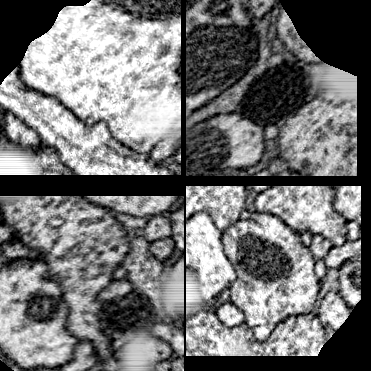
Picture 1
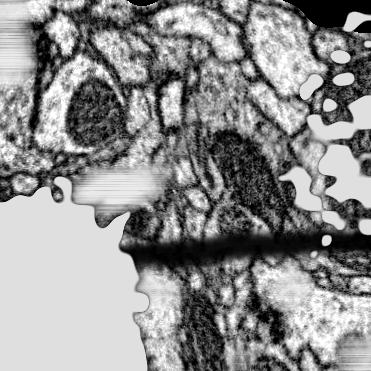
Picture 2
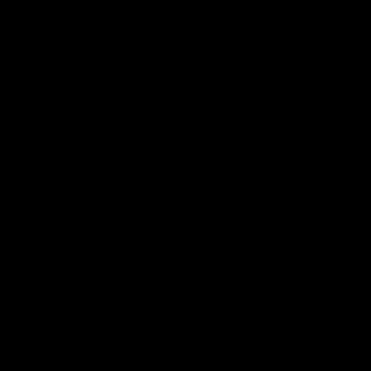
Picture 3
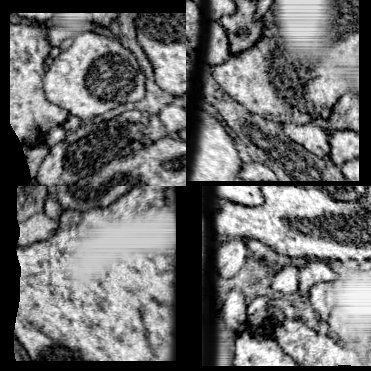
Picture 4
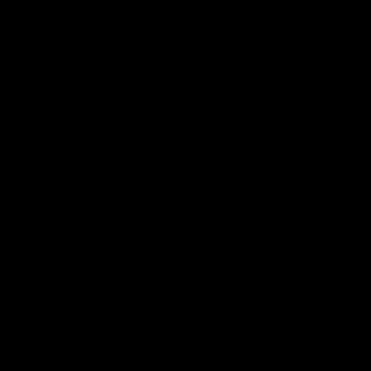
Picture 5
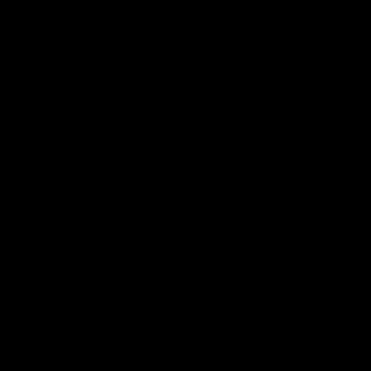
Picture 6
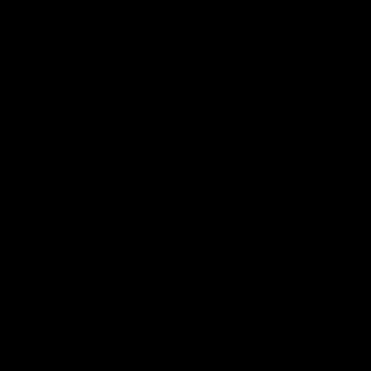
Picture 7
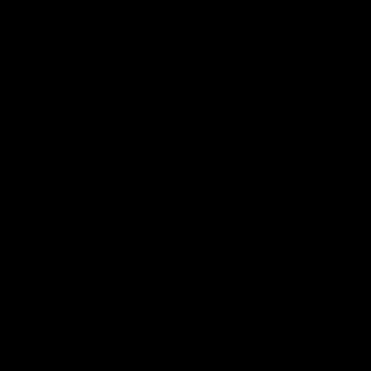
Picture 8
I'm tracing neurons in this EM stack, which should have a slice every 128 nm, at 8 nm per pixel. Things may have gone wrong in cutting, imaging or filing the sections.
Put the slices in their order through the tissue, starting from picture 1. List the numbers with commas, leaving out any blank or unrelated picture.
1, 4, 2

